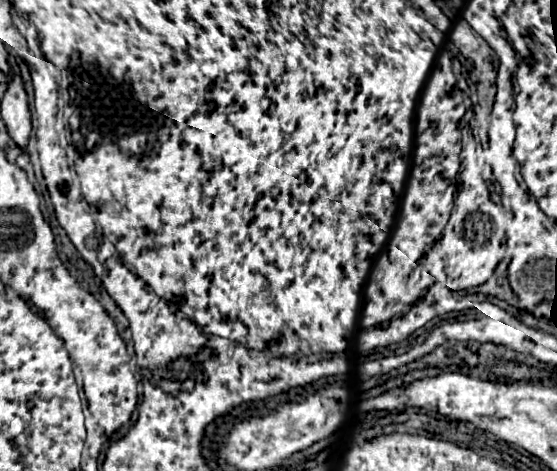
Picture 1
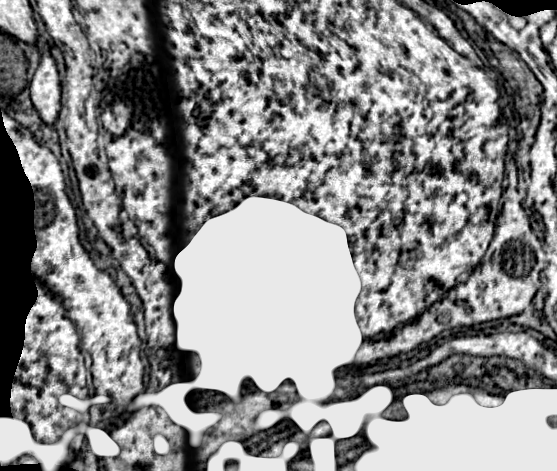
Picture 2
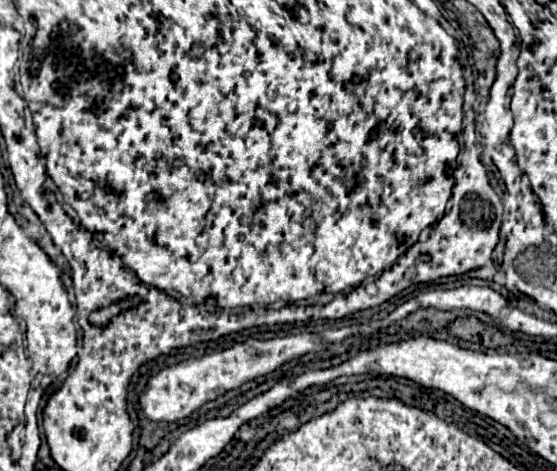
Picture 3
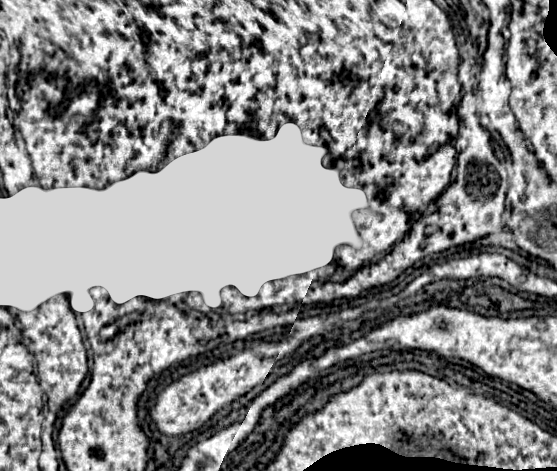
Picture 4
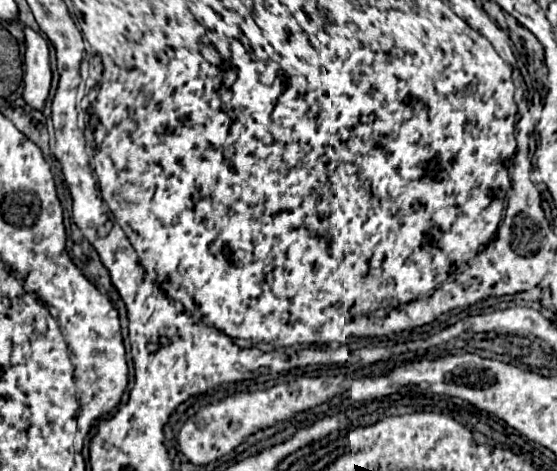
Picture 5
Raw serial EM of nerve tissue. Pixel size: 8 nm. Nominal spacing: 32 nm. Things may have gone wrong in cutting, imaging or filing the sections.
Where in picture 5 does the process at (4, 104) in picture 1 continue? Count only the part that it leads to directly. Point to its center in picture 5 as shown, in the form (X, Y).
(38, 75)

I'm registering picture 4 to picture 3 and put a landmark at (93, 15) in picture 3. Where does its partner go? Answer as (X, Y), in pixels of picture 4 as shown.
(77, 35)

